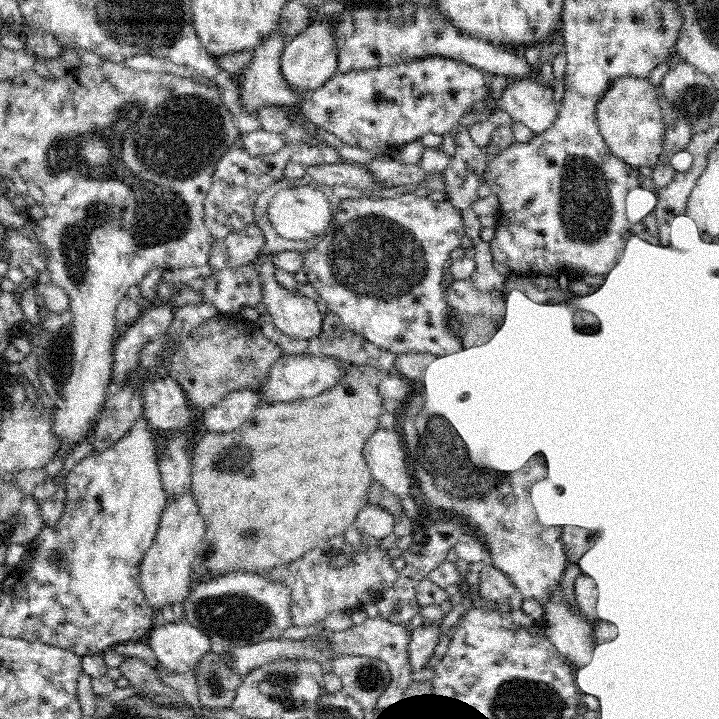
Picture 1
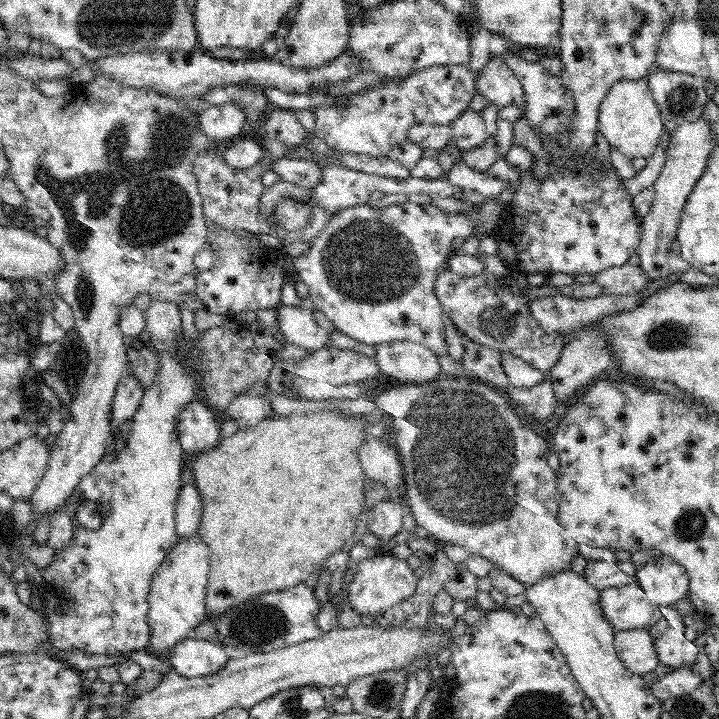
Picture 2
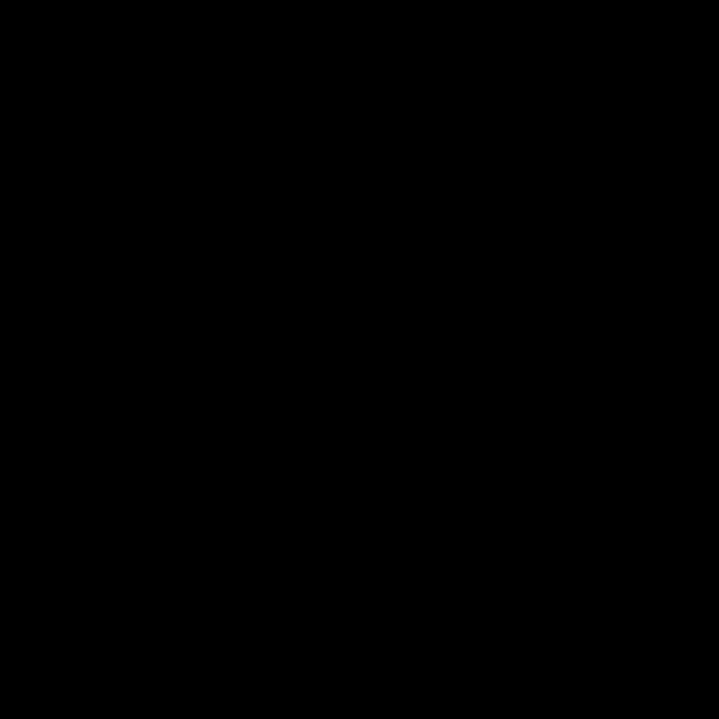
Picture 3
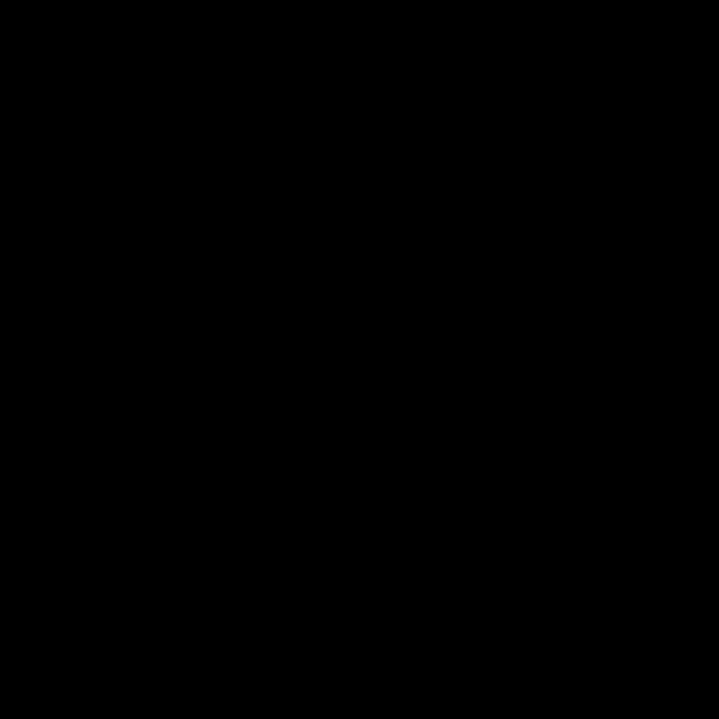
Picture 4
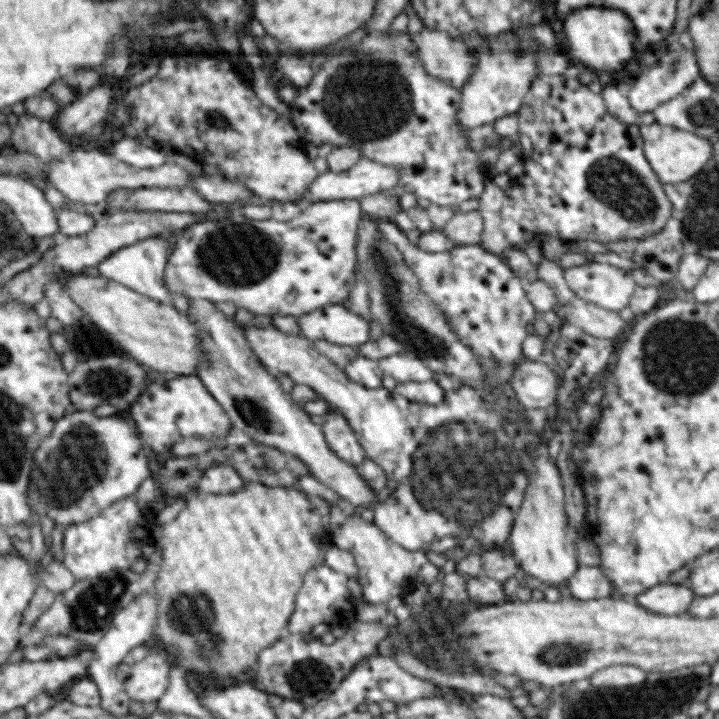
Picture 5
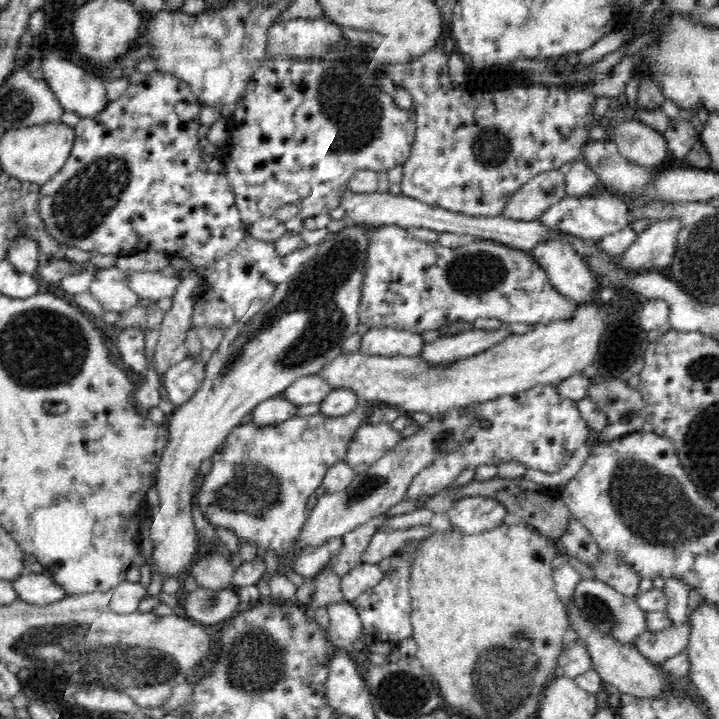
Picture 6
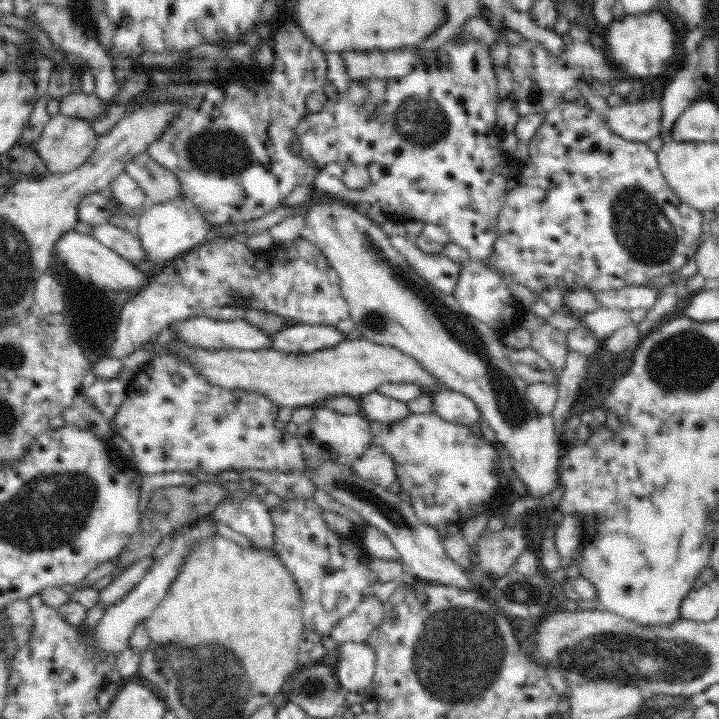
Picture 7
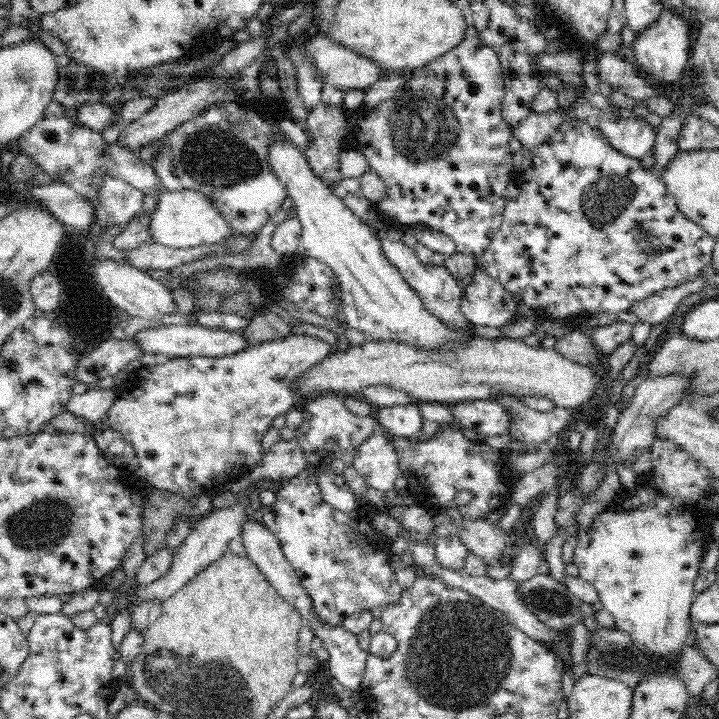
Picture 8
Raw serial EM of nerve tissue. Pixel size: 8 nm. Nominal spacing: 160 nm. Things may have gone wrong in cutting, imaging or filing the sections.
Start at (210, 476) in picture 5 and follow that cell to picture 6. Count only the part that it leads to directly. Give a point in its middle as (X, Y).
(471, 516)

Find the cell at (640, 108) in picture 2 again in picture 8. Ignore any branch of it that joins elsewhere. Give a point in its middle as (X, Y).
(713, 188)

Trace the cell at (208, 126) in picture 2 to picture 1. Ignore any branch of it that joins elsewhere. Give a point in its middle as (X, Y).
(262, 83)

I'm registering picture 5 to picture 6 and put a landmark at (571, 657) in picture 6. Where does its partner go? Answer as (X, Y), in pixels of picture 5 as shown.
(141, 645)

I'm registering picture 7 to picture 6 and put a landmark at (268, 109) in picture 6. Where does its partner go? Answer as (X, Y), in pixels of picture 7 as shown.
(456, 121)

